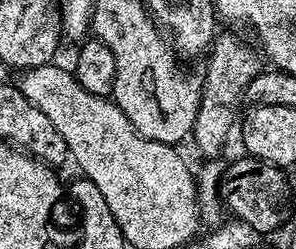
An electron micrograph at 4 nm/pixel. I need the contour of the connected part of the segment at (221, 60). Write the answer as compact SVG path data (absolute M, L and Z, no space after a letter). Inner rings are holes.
M218 34L214 38L208 52L209 64L205 67L201 84L201 100L199 113L195 117L195 125L191 136L194 143L205 157L217 157L229 139L229 130L233 127L233 114L237 111L237 102L242 102L247 85L262 70L263 63L249 47L244 47L233 35Z

